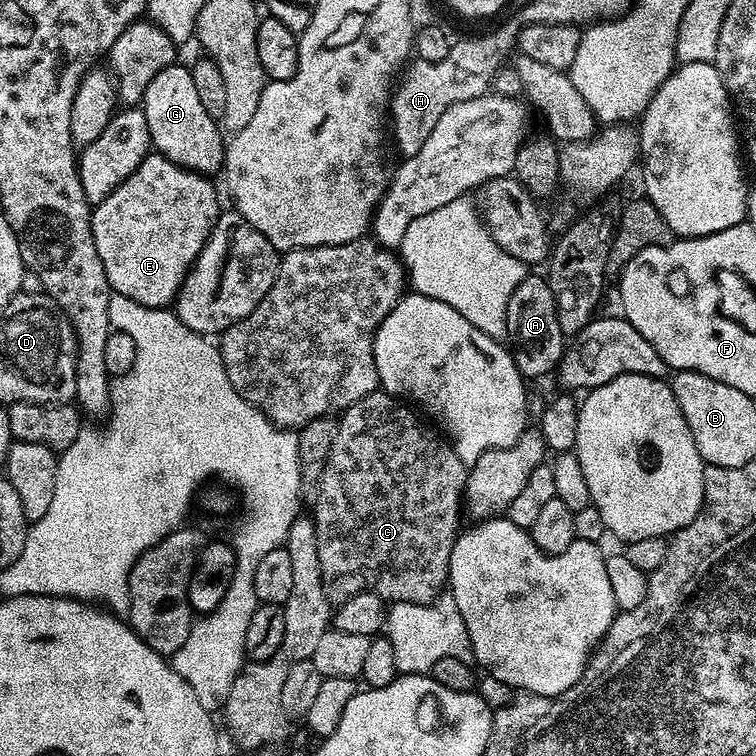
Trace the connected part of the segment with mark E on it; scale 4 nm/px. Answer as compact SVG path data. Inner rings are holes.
M149 154L136 170L92 208L92 237L106 270L108 287L115 295L125 296L142 306L168 308L176 299L192 264L199 256L208 235L222 213L216 188L207 175L191 172L159 154Z

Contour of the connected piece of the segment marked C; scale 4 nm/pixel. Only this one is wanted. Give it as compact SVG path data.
M377 390L366 394L366 398L362 398L345 408L339 417L334 442L330 446L328 461L320 475L320 483L315 489L315 492L317 491L316 512L314 511L316 537L318 538L318 562L322 570L322 582L326 590L326 598L333 605L341 604L346 598L354 598L354 594L362 594L363 592L378 594L385 602L392 604L428 604L445 591L448 582L450 554L456 537L462 531L460 512L462 516L462 505L465 503L464 483L468 480L468 468L465 461L458 458L458 454L451 443L444 438L439 440L411 410L413 411L407 403L401 402L395 395Z

